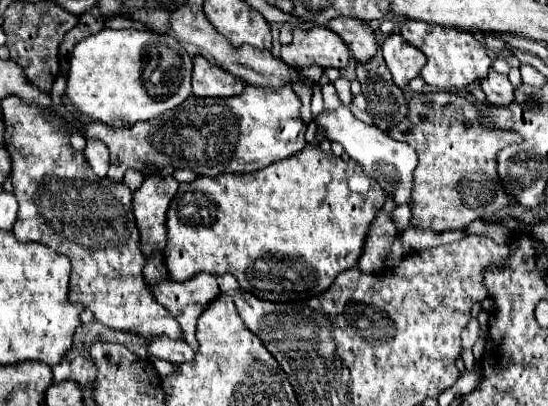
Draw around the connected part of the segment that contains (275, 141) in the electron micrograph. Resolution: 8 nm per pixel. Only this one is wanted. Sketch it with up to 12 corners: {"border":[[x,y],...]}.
{"border":[[292,87],[190,95],[130,127],[84,125],[126,167],[206,177],[302,151]]}

